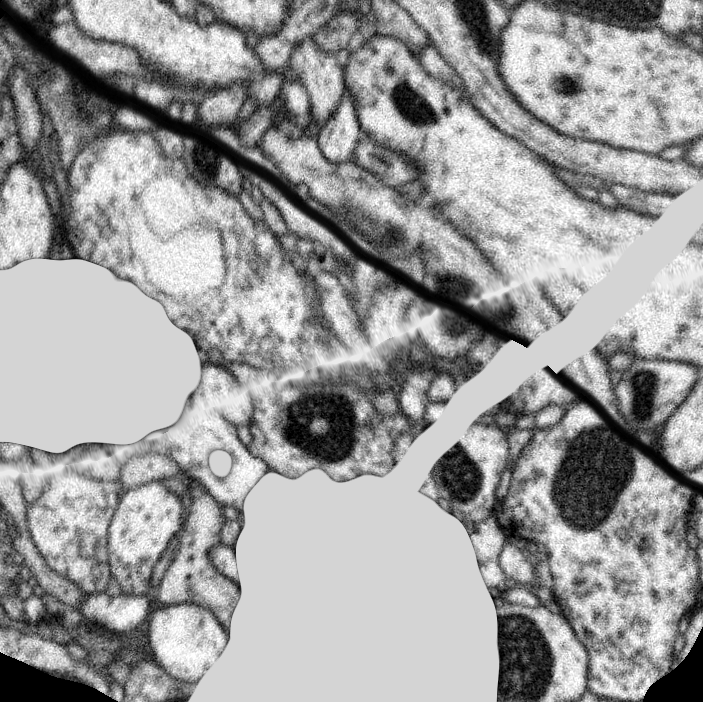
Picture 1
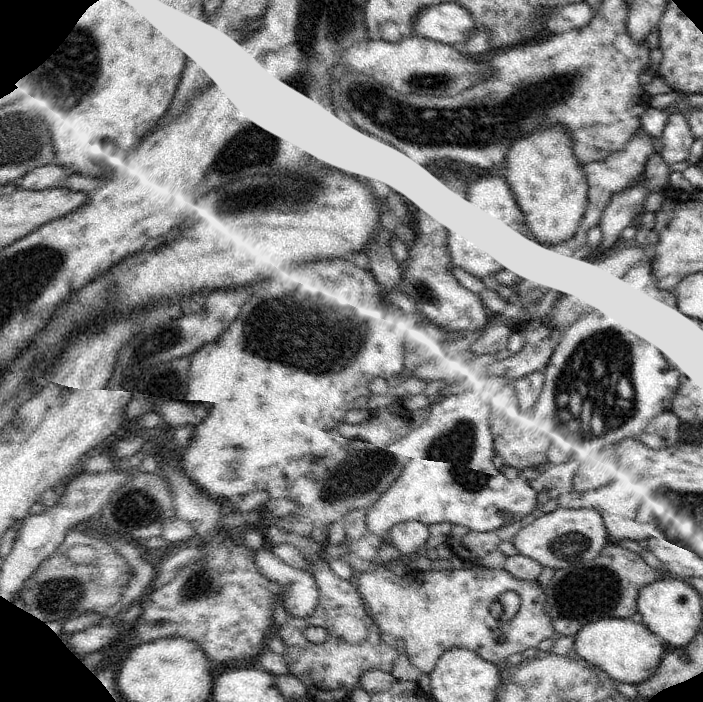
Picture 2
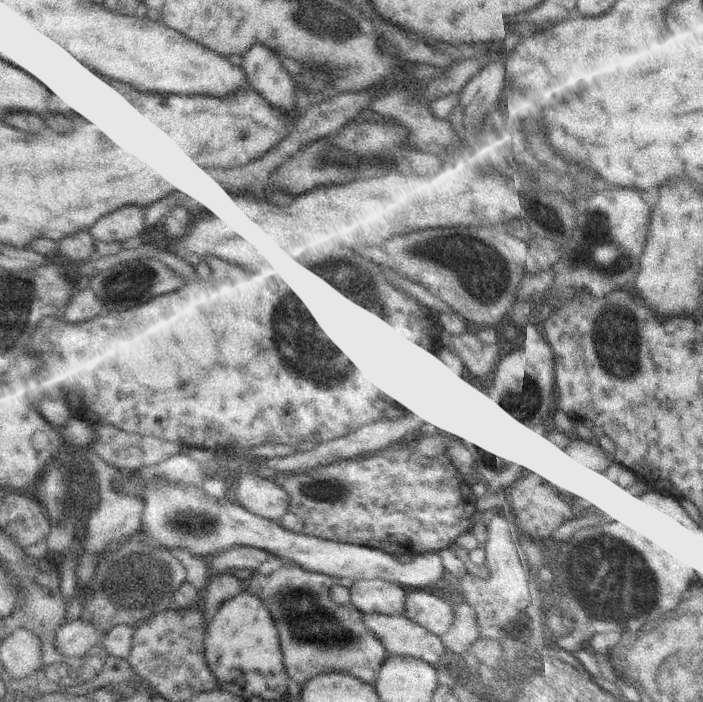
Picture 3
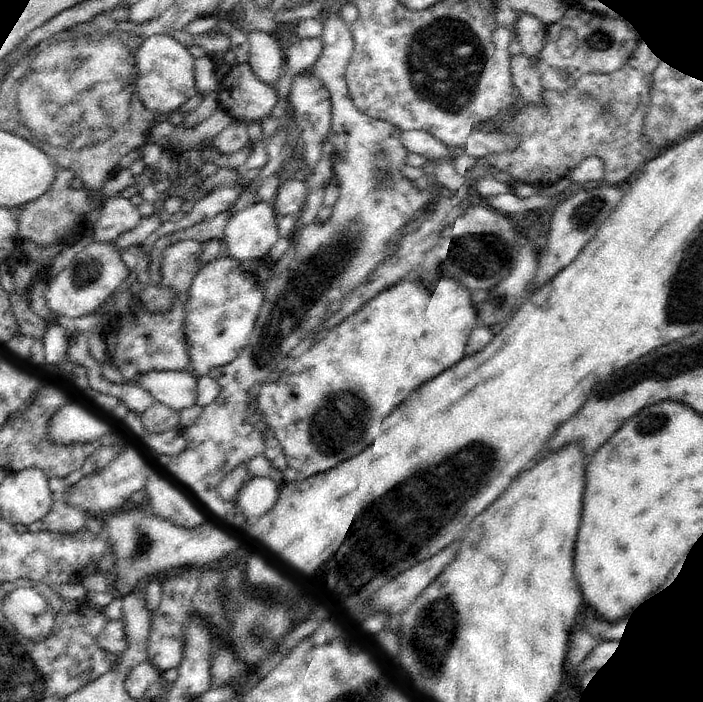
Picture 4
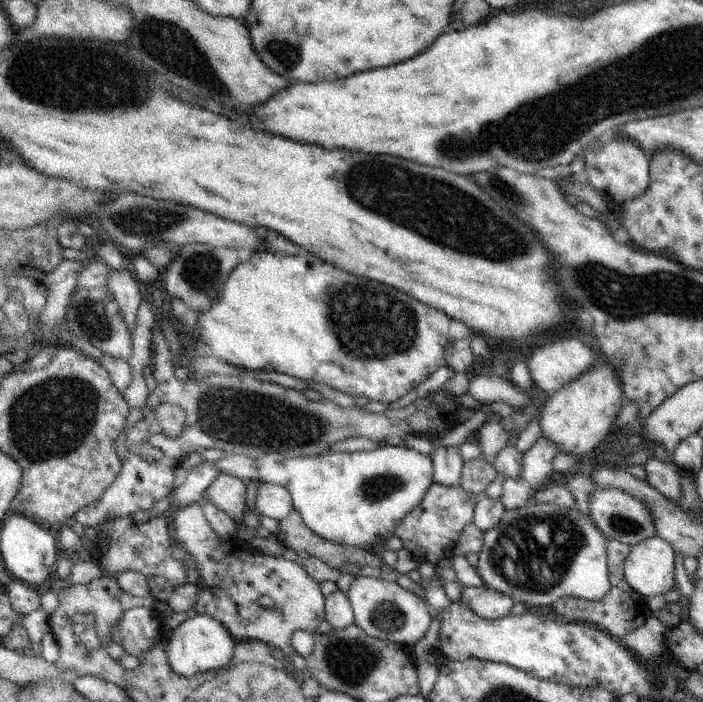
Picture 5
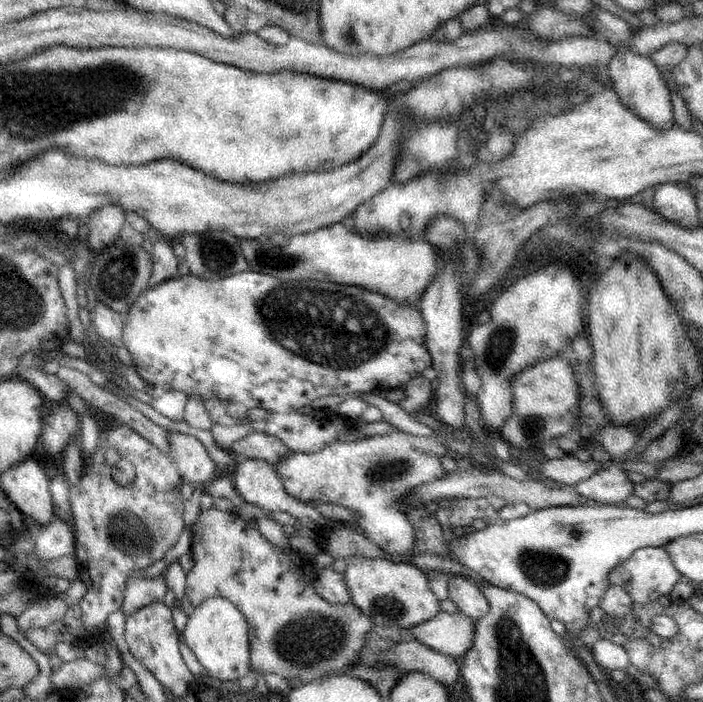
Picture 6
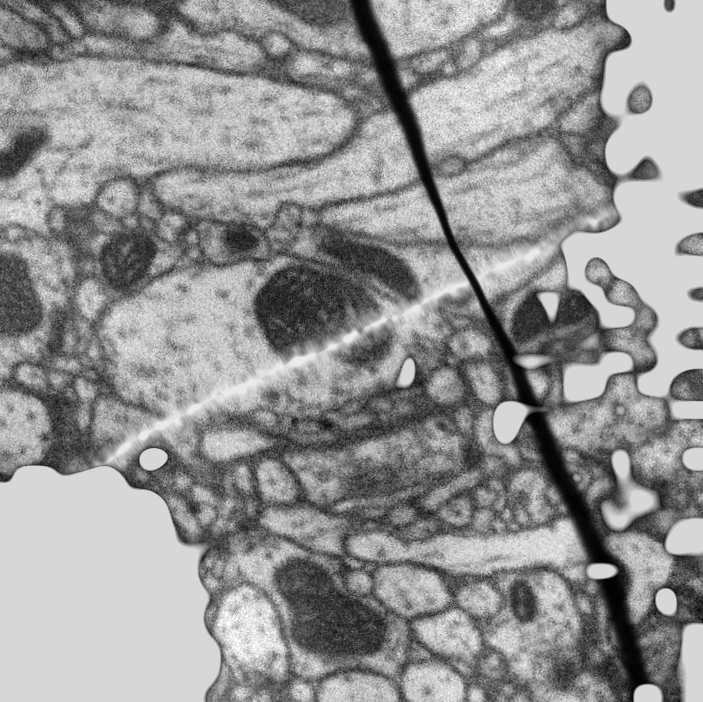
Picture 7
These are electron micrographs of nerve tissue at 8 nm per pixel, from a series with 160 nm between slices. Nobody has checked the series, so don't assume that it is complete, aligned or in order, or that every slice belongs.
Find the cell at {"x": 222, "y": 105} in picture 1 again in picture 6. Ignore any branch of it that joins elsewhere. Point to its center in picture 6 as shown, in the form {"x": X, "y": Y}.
{"x": 105, "y": 227}

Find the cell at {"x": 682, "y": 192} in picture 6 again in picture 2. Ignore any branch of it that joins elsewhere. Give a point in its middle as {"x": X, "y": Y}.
{"x": 451, "y": 24}

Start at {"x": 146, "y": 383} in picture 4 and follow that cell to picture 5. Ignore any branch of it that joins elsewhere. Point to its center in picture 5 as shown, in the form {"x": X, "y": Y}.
{"x": 448, "y": 463}

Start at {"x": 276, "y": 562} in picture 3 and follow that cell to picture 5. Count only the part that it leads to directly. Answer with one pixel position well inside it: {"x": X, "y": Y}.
{"x": 233, "y": 576}

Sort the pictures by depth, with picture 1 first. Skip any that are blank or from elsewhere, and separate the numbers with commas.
1, 3, 7, 6, 2, 5, 4

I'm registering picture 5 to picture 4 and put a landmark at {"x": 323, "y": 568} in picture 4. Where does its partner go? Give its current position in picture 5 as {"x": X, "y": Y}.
{"x": 513, "y": 262}

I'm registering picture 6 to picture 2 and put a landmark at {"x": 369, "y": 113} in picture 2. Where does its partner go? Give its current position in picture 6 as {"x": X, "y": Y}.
{"x": 502, "y": 216}

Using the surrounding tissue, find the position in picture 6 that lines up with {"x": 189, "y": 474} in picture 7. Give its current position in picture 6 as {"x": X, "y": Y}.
{"x": 168, "y": 465}

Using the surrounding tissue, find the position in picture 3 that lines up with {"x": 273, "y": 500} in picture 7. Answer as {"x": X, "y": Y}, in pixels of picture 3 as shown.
{"x": 259, "y": 523}

